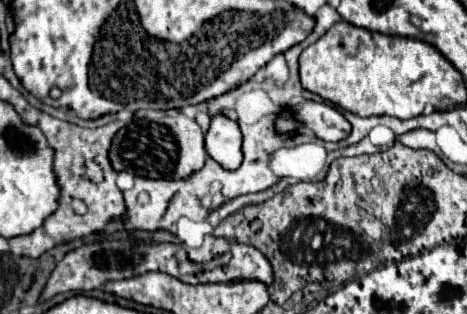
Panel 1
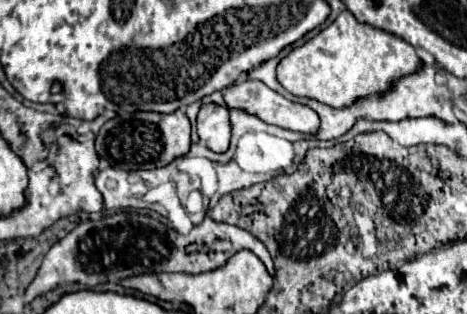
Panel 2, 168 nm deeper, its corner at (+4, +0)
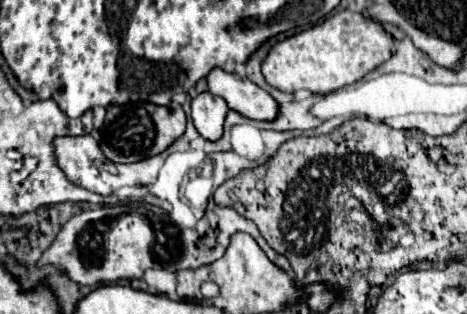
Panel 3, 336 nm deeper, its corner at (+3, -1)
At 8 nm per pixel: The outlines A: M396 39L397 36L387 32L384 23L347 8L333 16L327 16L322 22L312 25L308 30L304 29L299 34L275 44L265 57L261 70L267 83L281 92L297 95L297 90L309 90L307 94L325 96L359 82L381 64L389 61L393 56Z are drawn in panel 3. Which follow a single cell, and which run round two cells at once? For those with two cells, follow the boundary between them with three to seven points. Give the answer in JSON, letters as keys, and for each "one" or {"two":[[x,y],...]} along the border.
{"A":"one"}

